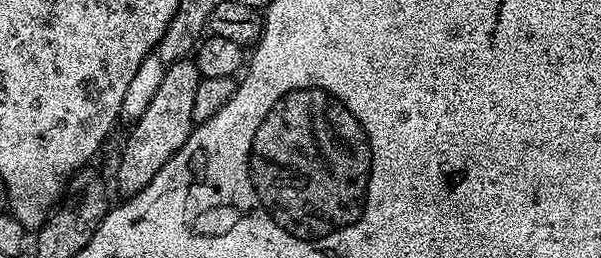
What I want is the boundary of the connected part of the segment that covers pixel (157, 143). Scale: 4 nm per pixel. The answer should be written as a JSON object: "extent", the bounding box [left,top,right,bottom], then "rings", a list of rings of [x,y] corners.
{"extent":[118,57,202,197],"rings":[[[187,57],[169,64],[164,73],[164,81],[160,81],[160,89],[156,89],[156,97],[152,97],[148,109],[139,119],[133,120],[130,136],[122,147],[122,156],[118,159],[118,191],[119,196],[129,197],[140,193],[144,185],[164,169],[164,165],[188,141],[195,129],[192,117],[192,104],[196,98],[196,85],[200,85],[202,74],[193,58]]]}

